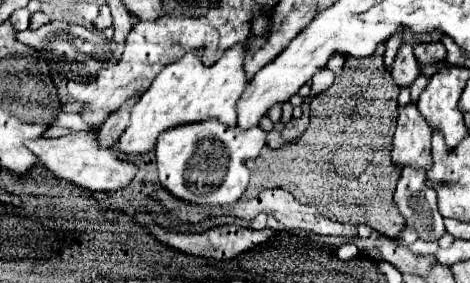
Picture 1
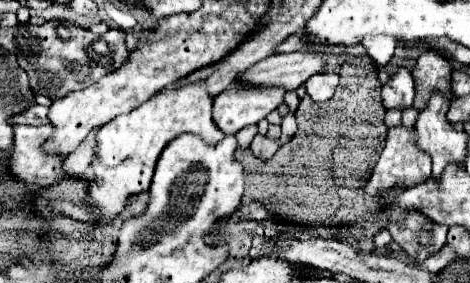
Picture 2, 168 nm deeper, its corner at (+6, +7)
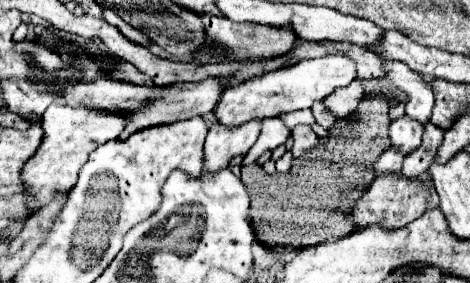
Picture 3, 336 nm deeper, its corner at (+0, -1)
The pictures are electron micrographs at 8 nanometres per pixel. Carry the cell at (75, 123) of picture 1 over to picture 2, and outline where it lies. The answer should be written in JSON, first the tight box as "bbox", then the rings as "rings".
{"bbox":[10,104,50,126],"rings":[[[34,104],[26,112],[10,118],[10,122],[12,124],[30,124],[30,126],[50,124],[50,120],[48,120],[48,108],[46,106],[40,106],[40,104]]]}

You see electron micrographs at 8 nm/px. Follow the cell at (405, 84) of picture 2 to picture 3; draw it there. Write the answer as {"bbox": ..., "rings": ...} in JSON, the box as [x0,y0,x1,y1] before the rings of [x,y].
{"bbox":[390,116,424,156],"rings":[[[404,116],[390,124],[390,142],[400,154],[408,156],[414,150],[418,150],[420,142],[422,142],[422,132],[424,130],[420,128],[420,124],[416,124],[414,120],[408,120],[408,116]]]}

